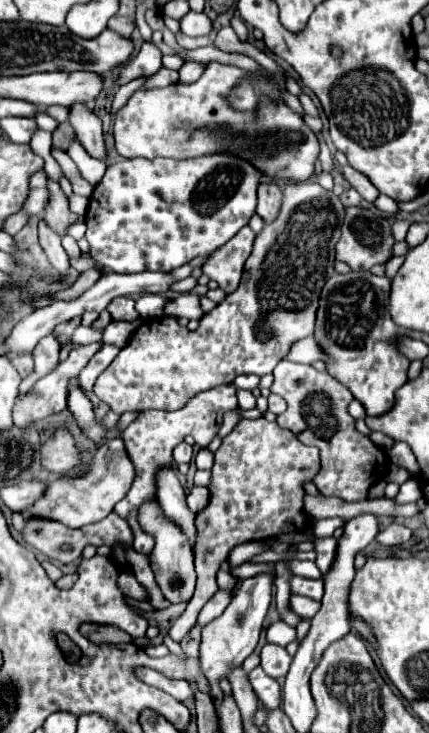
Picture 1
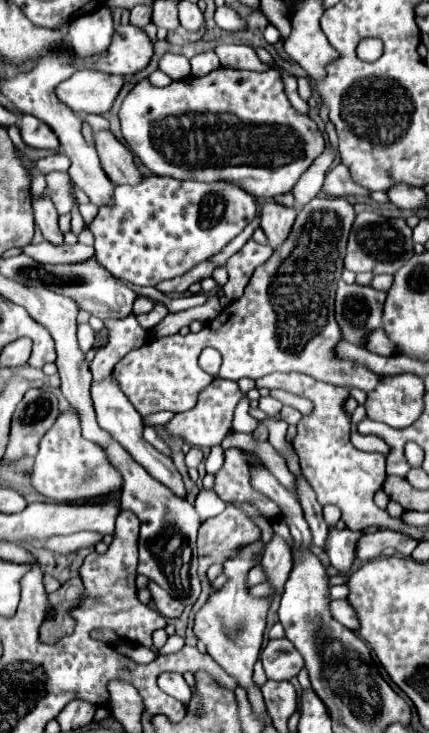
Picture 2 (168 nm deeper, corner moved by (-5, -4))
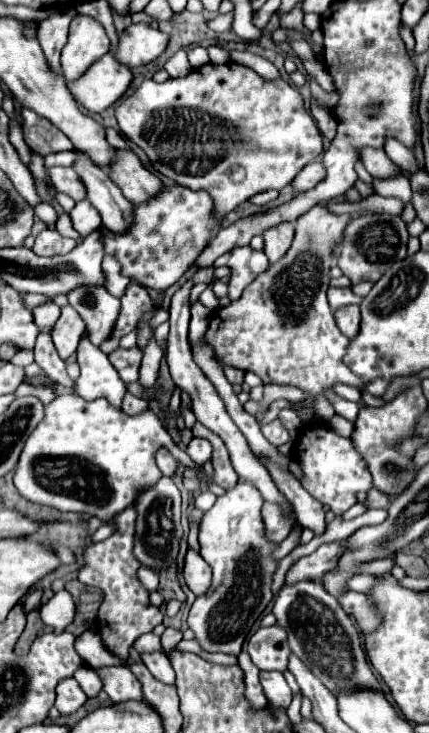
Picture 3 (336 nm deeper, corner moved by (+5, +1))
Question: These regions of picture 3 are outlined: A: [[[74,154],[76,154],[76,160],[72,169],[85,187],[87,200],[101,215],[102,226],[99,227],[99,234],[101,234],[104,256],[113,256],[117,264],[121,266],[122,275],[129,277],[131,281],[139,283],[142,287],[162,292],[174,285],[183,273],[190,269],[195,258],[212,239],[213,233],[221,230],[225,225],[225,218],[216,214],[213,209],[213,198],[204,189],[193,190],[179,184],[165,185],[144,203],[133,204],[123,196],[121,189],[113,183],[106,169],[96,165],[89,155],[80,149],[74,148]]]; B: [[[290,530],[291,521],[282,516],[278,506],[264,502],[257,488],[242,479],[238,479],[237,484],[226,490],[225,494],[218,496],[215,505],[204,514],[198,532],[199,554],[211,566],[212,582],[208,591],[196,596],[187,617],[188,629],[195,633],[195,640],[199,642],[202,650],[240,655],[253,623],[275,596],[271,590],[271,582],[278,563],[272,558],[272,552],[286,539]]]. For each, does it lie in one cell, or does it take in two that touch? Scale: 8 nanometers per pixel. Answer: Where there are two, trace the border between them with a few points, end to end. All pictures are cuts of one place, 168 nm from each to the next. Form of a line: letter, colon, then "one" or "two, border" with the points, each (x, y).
A: two, border (133, 204), (129, 212), (129, 222), (122, 230), (112, 230), (106, 225), (102, 226)
B: two, border (263, 501), (260, 514), (264, 536), (267, 541), (275, 546)

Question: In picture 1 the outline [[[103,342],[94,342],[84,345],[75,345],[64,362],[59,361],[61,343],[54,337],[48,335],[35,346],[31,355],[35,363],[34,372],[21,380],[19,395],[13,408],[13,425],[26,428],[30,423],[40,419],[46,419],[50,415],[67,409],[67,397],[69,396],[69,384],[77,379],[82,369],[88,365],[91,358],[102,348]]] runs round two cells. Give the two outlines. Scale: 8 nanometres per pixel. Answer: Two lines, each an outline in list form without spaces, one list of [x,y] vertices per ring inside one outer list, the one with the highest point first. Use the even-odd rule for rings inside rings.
[[[48,335],[38,342],[38,345],[35,346],[31,353],[35,363],[34,372],[21,380],[19,395],[27,394],[33,387],[33,384],[36,384],[38,380],[54,372],[55,368],[58,368],[60,346],[61,343],[54,335]]]
[[[94,342],[84,345],[75,345],[64,362],[58,364],[54,372],[38,380],[36,384],[25,395],[18,395],[13,408],[13,425],[19,428],[26,428],[30,423],[40,419],[46,419],[50,415],[62,412],[67,409],[67,397],[69,396],[69,384],[73,379],[77,379],[82,369],[88,365],[91,358],[102,348],[103,342]]]

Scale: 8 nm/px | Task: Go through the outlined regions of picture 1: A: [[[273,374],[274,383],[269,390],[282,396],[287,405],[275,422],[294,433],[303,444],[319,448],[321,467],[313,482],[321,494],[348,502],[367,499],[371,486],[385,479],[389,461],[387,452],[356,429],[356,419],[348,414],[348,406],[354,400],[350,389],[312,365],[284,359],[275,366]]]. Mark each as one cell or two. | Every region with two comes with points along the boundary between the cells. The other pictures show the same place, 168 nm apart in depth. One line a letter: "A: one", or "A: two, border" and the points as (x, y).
A: one

